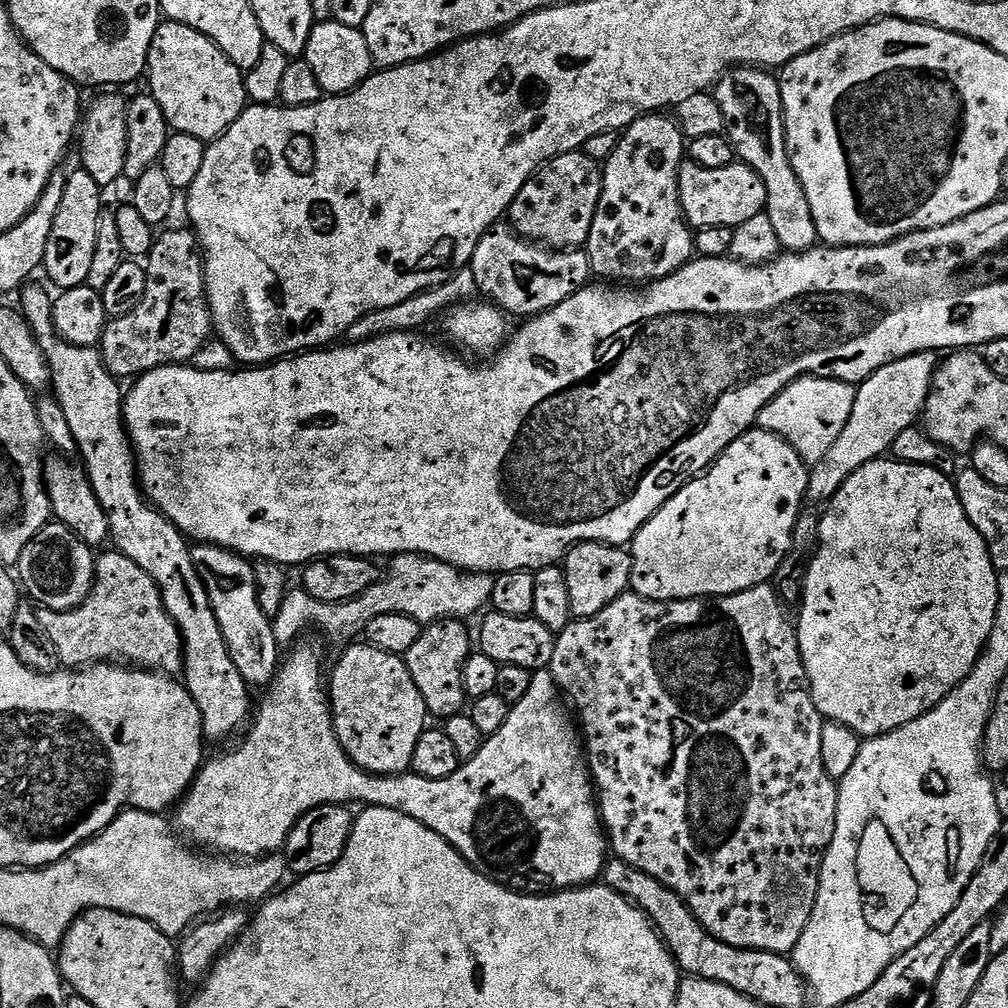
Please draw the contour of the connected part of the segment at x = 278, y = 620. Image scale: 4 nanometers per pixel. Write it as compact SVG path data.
M413 552L391 557L389 564L392 565L385 576L383 573L360 596L346 602L318 602L318 598L306 591L289 591L278 614L271 617L277 644L295 645L307 628L317 628L328 635L330 643L348 646L357 639L358 632L367 633L368 624L382 614L406 614L406 618L414 618L421 626L427 626L435 624L437 620L467 621L468 616L475 612L483 613L489 607L494 590L494 579L489 573L464 572L441 560Z

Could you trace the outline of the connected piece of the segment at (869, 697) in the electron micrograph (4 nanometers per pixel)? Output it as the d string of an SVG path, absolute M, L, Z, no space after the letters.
M881 458L854 470L832 499L827 501L820 518L820 535L808 573L804 579L804 590L800 604L800 620L796 624L796 637L800 643L802 662L806 666L808 688L812 691L814 706L825 721L841 724L854 730L861 738L881 736L922 718L942 702L974 670L984 647L994 630L994 618L998 610L998 586L1000 576L988 553L986 542L978 530L966 518L966 510L958 502L956 485L943 472L930 466L904 464L895 458Z

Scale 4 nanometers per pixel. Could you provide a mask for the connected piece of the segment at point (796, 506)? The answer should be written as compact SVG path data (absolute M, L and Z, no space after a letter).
M753 426L743 432L738 439L730 442L730 446L726 446L724 453L712 463L711 468L697 476L695 480L689 480L684 487L678 490L678 494L674 494L674 498L665 502L638 530L638 534L632 539L630 545L632 553L631 591L647 600L699 600L738 594L759 584L769 583L780 563L788 557L788 551L792 549L792 532L796 529L796 519L800 517L802 511L800 503L805 503L808 494L809 471L809 465L804 463L803 458L794 450L794 446L787 444L782 437L767 432L765 428L759 426Z

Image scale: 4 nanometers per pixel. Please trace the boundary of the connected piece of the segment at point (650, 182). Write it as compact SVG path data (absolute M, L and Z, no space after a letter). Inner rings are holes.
M652 113L636 119L621 133L618 146L603 163L602 194L584 248L593 275L599 279L645 284L668 277L693 259L694 236L685 221L680 202L680 168L686 156L686 137L679 123L667 116L669 115Z

